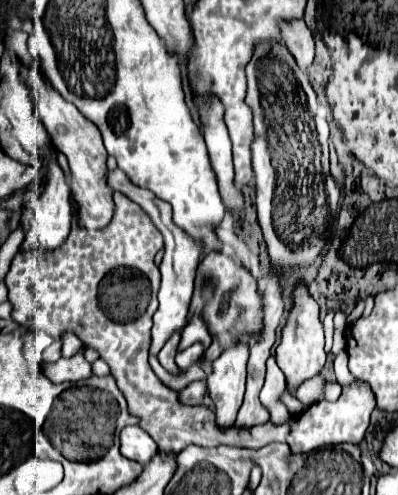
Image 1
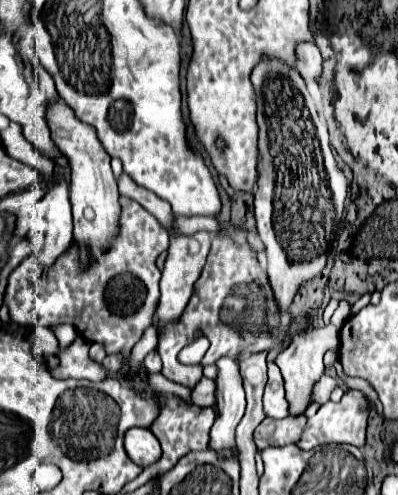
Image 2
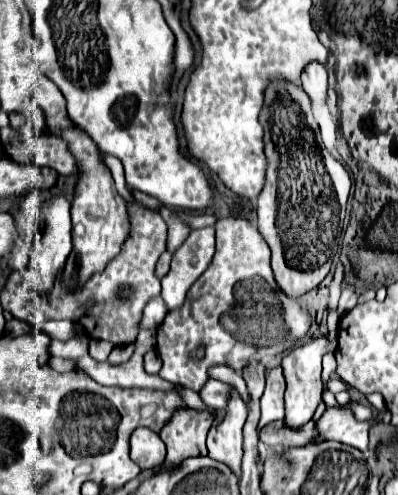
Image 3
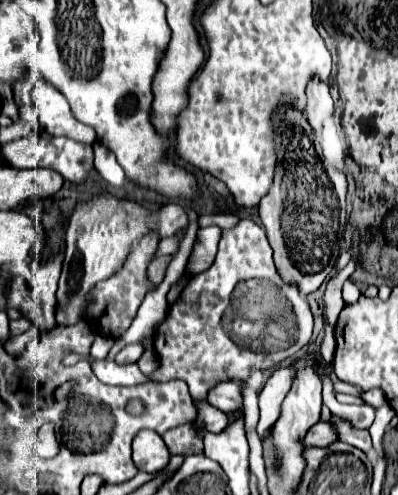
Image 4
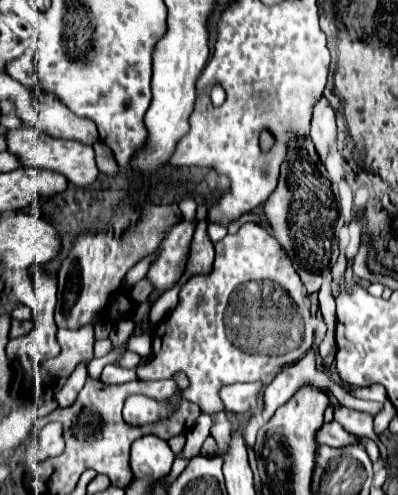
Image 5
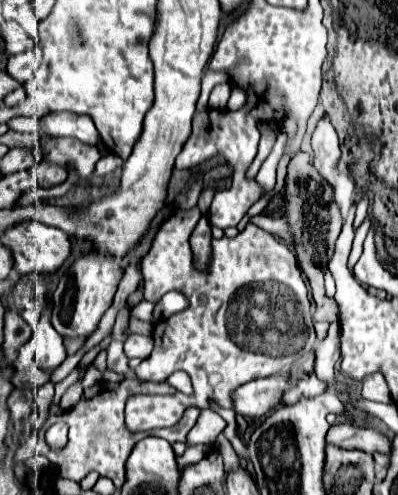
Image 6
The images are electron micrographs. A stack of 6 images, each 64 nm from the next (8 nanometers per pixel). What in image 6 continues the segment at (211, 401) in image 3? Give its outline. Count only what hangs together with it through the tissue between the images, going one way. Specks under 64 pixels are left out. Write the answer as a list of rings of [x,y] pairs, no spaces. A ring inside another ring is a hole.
[[[268,376],[264,380],[252,380],[248,384],[242,384],[240,388],[236,388],[236,392],[232,392],[232,408],[238,414],[250,418],[268,416],[280,404],[284,380],[288,380],[288,376],[282,380]]]

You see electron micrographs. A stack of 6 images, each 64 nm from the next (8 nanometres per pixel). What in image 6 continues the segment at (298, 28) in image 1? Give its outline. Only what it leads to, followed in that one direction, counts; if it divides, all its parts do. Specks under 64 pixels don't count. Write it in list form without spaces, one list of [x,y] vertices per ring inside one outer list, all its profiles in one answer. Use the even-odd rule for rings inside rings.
[[[324,114],[316,130],[312,134],[312,150],[314,151],[314,166],[320,175],[334,188],[334,178],[331,168],[338,164],[341,157],[341,149],[338,134],[330,122],[330,118]]]

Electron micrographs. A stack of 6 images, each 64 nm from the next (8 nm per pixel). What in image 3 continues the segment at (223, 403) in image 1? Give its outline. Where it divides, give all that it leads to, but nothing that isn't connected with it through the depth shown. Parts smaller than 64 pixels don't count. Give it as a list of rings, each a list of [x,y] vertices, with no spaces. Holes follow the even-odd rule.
[[[232,388],[222,420],[208,432],[208,456],[228,464],[236,476],[240,476],[242,426],[246,422],[246,414],[246,402],[240,398],[236,388]]]

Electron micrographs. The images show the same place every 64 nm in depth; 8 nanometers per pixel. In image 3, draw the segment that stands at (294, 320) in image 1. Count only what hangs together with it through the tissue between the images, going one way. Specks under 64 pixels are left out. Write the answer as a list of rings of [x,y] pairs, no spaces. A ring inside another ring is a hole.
[[[338,330],[329,331],[328,334],[320,334],[314,340],[308,340],[306,344],[300,344],[292,348],[288,354],[282,358],[282,370],[284,370],[284,380],[286,380],[286,424],[296,428],[302,426],[304,422],[312,420],[312,414],[316,406],[322,402],[322,356],[337,347]]]

